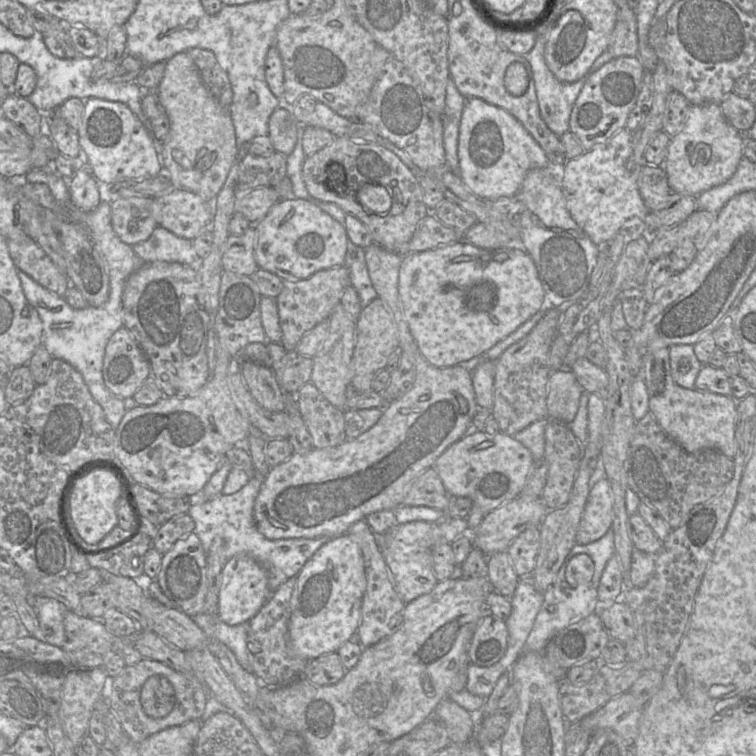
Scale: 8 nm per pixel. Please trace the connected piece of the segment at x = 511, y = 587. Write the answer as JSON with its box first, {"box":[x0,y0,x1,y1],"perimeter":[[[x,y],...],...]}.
{"box":[487,551,519,599],"perimeter":[[[507,551],[488,555],[487,565],[487,578],[493,585],[494,590],[504,597],[511,599],[515,592],[519,577],[513,568]]]}

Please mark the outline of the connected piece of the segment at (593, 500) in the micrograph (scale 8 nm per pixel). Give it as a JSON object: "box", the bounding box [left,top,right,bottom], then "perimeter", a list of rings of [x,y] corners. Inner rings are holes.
{"box":[576,477,612,544],"perimeter":[[[606,477],[591,487],[588,500],[580,520],[576,542],[588,544],[600,539],[612,528],[612,489]]]}

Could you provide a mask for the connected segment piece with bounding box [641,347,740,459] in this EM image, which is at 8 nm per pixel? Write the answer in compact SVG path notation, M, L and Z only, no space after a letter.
M669 347L650 349L643 357L641 376L646 384L649 409L662 429L689 453L715 449L733 459L737 401L730 396L677 385L671 375Z

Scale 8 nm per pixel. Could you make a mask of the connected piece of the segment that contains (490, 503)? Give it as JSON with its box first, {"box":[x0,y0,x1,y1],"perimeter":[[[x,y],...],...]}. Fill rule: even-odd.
{"box":[434,430,534,533],"perimeter":[[[471,430],[460,440],[450,445],[437,458],[434,468],[440,476],[446,491],[451,496],[468,497],[472,500],[473,506],[466,518],[468,531],[472,533],[490,511],[520,495],[534,461],[531,452],[512,436],[505,435],[502,432],[490,435],[485,431]]]}

